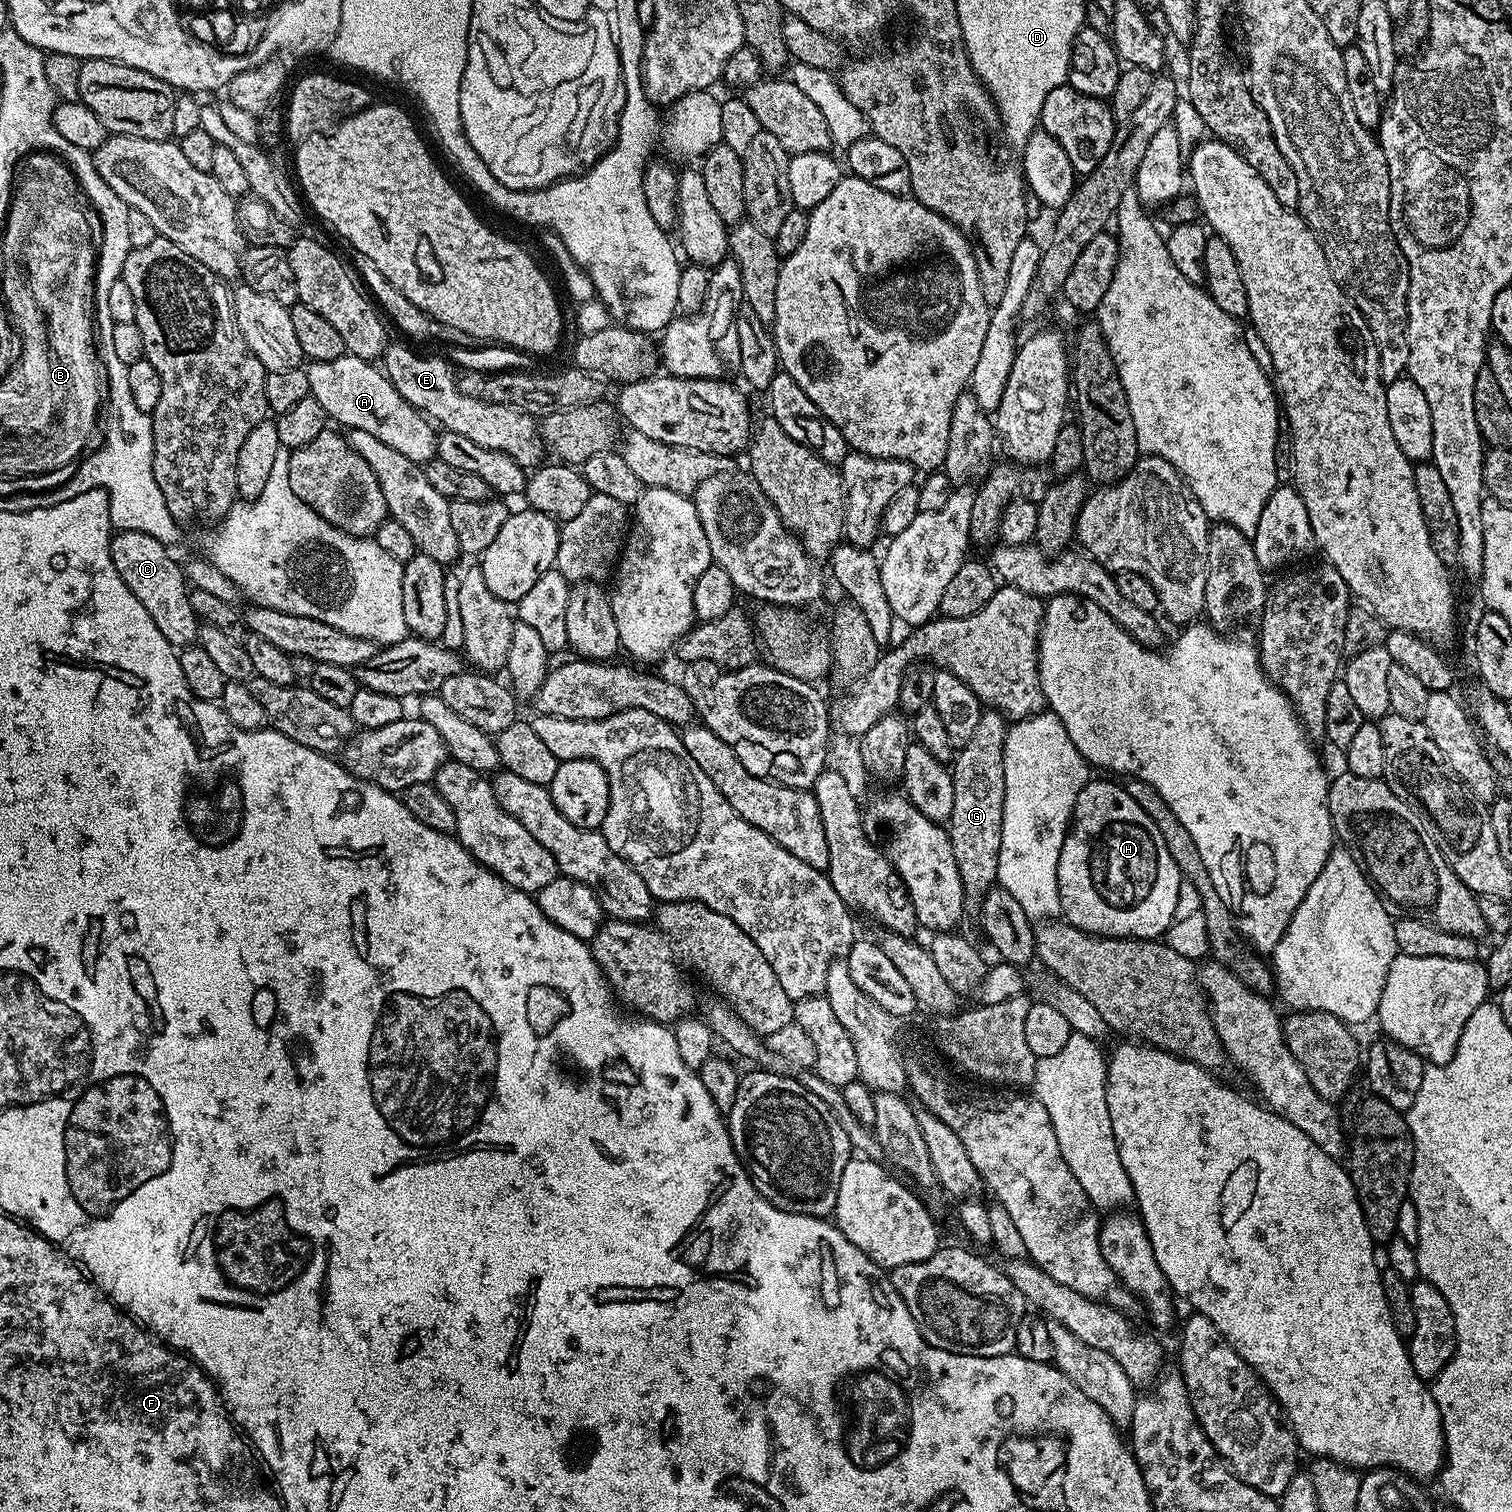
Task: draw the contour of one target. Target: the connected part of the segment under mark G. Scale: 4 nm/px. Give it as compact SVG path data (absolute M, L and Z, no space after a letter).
M981 711L978 726L966 746L951 761L954 782L954 810L947 822L954 862L962 878L964 906L969 913L979 913L980 904L989 888L997 883L998 854L1002 846L1002 810L1006 798L1004 777L1004 743L1010 727L1000 712Z

